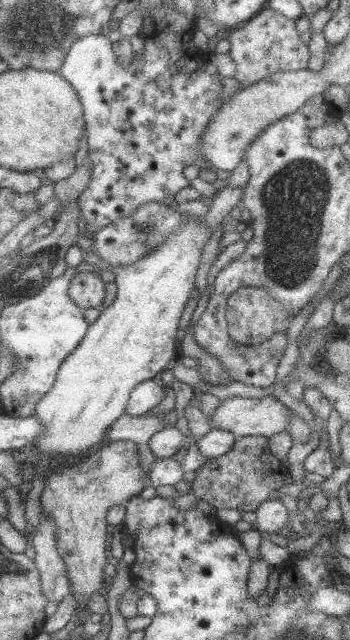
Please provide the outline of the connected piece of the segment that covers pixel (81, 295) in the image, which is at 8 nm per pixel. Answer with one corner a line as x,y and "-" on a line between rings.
78,272
71,282
68,294
81,308
101,308
105,302
106,284
96,274

